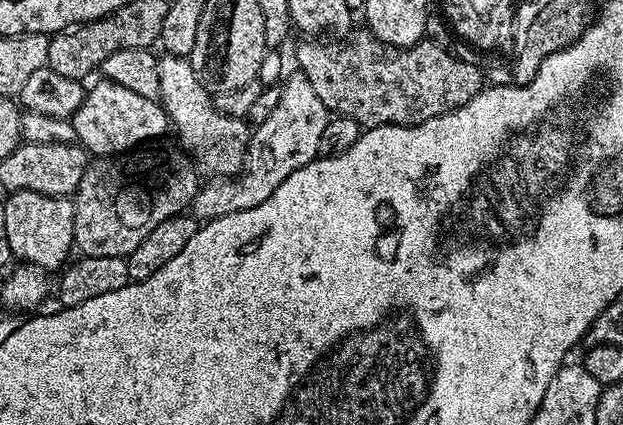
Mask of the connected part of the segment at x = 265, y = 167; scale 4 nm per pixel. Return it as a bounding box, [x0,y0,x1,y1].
[190,71,330,222]

